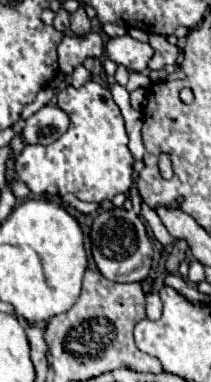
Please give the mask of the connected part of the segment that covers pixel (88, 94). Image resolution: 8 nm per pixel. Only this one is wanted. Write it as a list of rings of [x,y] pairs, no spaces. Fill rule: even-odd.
[[[88,81],[82,87],[66,85],[56,95],[56,105],[70,117],[68,131],[48,147],[26,145],[22,155],[16,159],[18,177],[28,185],[34,195],[74,193],[82,201],[102,203],[118,193],[126,193],[134,179],[134,159],[128,151],[128,135],[124,119],[114,103],[108,87]]]

